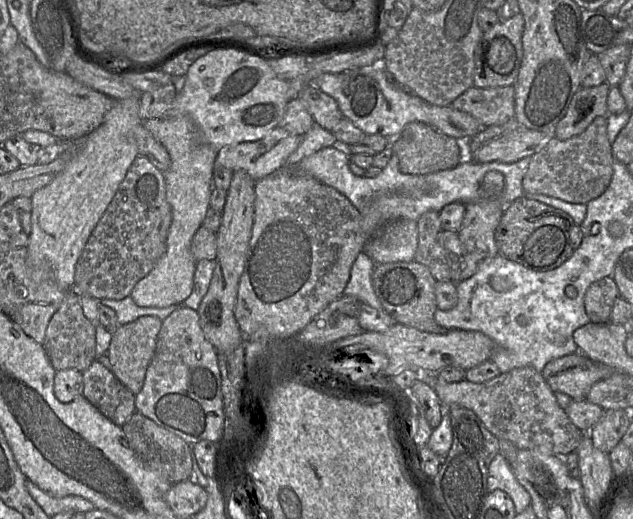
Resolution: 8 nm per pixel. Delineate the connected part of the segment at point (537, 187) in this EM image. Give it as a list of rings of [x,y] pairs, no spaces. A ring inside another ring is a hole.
[[[599,116],[581,134],[560,140],[550,136],[531,156],[522,180],[524,194],[542,194],[573,204],[587,204],[609,186],[613,175],[612,143],[607,136],[607,118]]]

